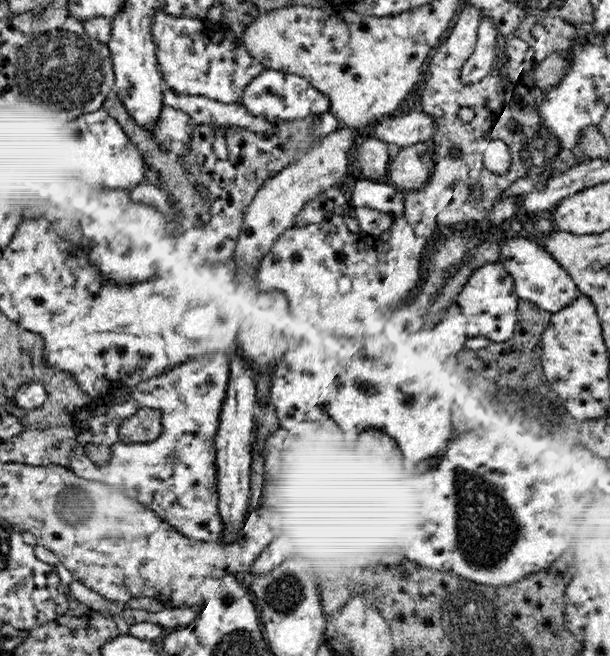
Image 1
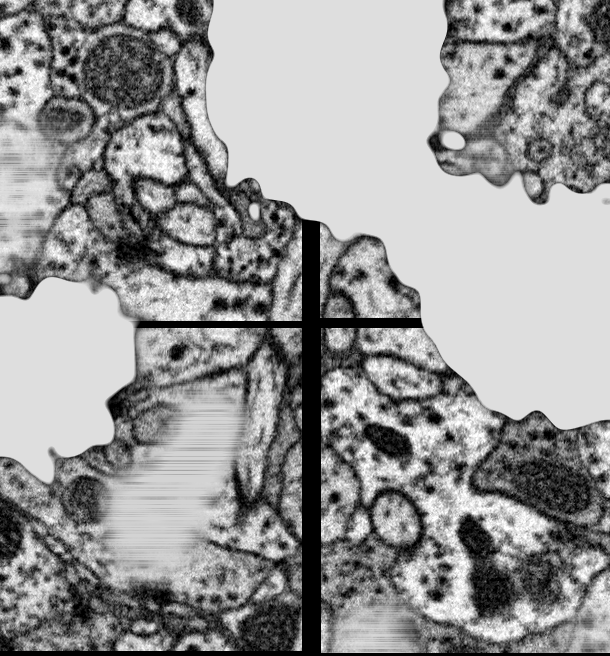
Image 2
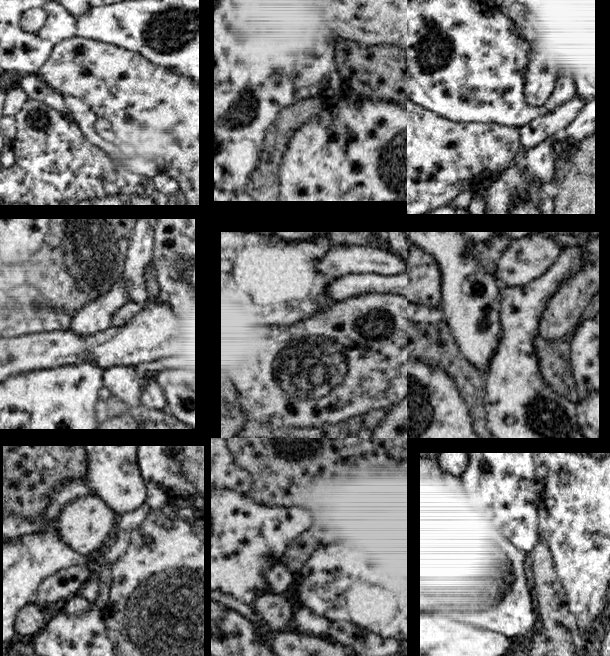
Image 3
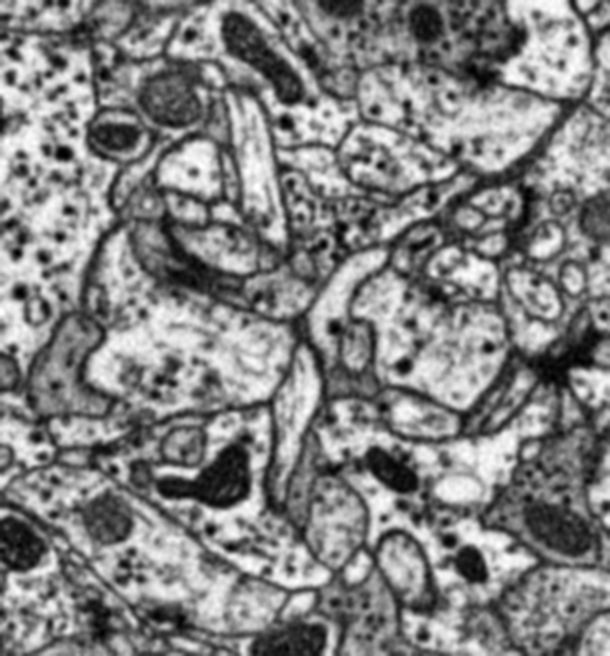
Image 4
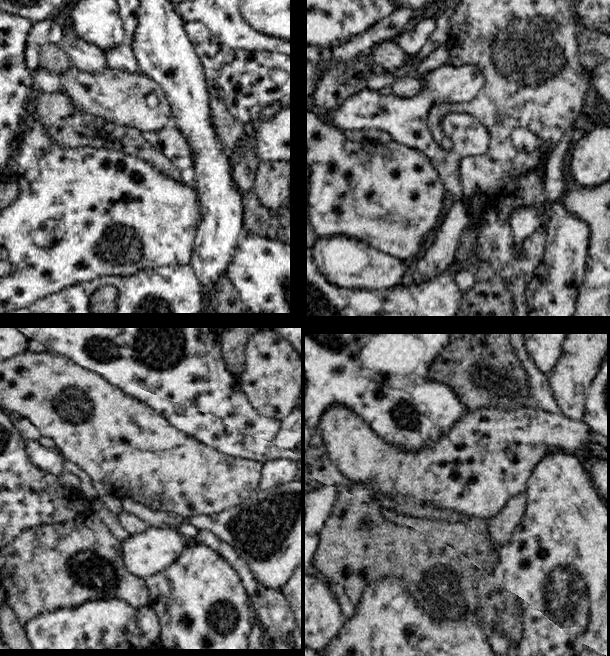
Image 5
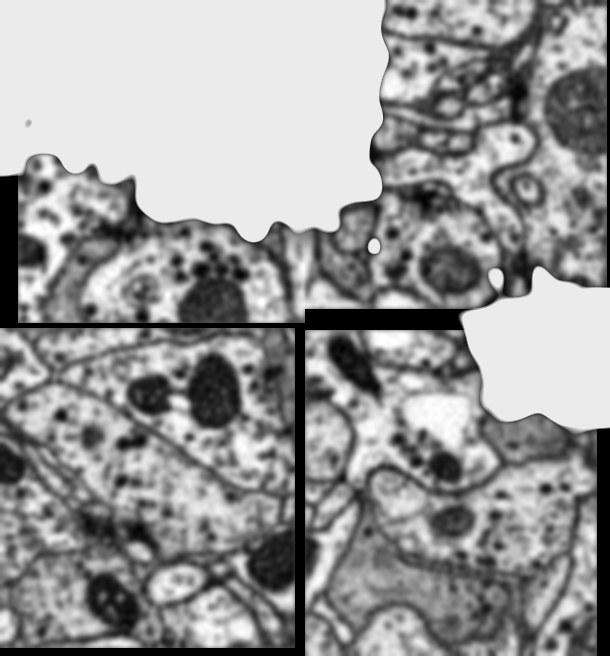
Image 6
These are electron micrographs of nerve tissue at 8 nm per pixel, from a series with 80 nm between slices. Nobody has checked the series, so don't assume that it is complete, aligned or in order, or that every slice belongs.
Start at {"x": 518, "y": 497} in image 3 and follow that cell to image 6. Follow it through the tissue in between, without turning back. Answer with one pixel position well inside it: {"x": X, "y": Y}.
{"x": 470, "y": 177}

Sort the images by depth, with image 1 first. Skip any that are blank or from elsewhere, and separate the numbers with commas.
1, 2, 4, 5, 6, 3

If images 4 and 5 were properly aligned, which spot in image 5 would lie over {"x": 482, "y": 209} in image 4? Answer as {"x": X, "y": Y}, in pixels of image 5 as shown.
{"x": 405, "y": 49}

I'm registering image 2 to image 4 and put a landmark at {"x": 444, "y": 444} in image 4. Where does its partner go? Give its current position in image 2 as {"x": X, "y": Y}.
{"x": 433, "y": 409}

